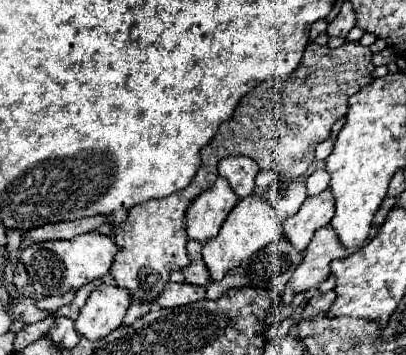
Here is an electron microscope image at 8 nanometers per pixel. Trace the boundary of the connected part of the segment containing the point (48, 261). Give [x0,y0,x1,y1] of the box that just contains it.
[21,233,119,297]

